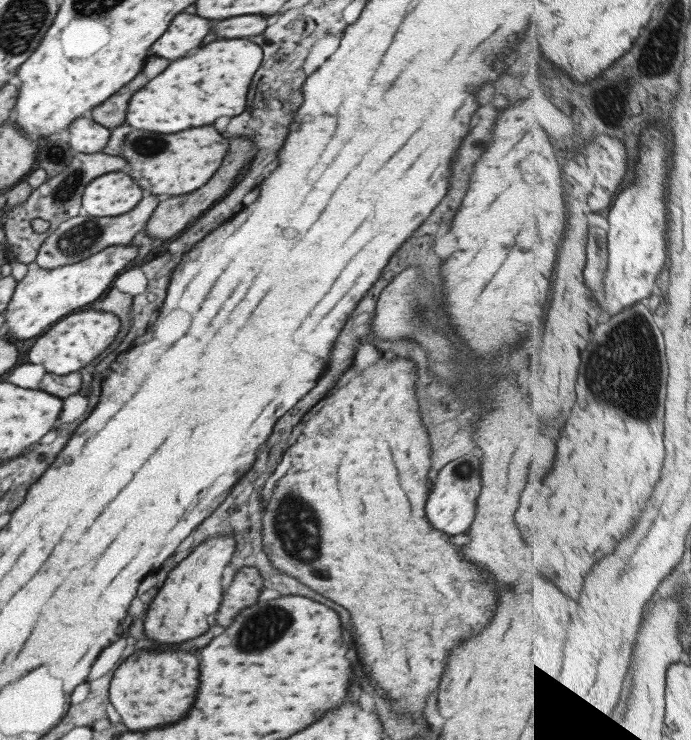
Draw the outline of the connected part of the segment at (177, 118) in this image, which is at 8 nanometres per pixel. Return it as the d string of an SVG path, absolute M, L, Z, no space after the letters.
M250 40L210 42L192 56L172 62L166 72L138 90L130 104L126 122L140 130L174 134L186 128L212 124L220 116L238 116L246 108L248 86L263 61L263 48Z

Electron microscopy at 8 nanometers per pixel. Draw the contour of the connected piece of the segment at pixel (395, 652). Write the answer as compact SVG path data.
M382 357L378 358L374 364L364 368L357 377L348 380L350 384L346 388L336 388L336 390L328 392L328 396L324 396L326 402L318 412L322 416L307 414L300 434L287 449L289 457L292 458L292 464L287 473L276 482L270 500L264 502L261 518L263 548L274 568L294 577L308 588L315 590L328 600L344 606L350 612L356 642L362 646L362 660L370 668L371 680L379 685L385 698L392 700L389 702L391 710L405 716L405 718L422 715L426 698L440 684L450 650L456 648L466 638L478 634L478 630L482 630L493 619L497 601L497 596L494 596L495 592L490 590L492 580L486 571L471 563L462 554L462 546L451 543L450 536L441 530L436 530L426 517L425 504L431 487L427 480L427 474L431 467L431 446L427 428L421 421L419 402L415 397L414 383L416 383L416 379L417 366L412 359L393 357L386 360L385 357Z

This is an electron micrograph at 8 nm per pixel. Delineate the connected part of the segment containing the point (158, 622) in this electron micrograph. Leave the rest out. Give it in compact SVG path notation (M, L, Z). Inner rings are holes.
M231 534L211 536L168 573L168 578L144 612L143 632L148 638L157 644L178 644L198 638L210 628L208 616L217 612L222 602L222 572L231 562L235 546Z

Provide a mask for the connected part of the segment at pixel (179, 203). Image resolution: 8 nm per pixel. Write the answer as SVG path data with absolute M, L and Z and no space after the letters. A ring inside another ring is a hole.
M246 135L240 136L238 140L230 142L230 150L222 162L222 166L218 168L218 172L210 178L208 184L204 184L204 188L198 188L196 191L189 192L182 196L170 197L170 200L160 202L160 206L154 210L154 214L147 221L148 236L156 236L163 240L168 240L172 236L176 236L179 232L183 232L191 223L194 223L203 215L213 204L224 198L226 192L233 187L234 180L240 176L242 168L245 167L249 155L253 152L253 144L251 138Z

